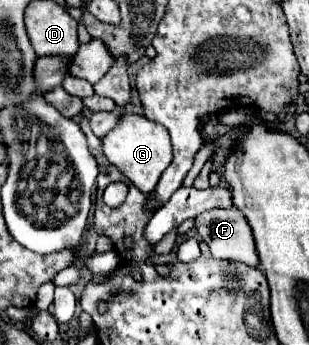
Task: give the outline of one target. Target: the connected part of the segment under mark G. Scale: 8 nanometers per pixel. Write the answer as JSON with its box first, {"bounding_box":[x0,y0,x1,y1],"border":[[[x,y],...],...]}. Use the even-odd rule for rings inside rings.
{"bounding_box":[102,113,172,193],"border":[[[134,113],[122,115],[116,127],[108,131],[106,137],[102,137],[102,151],[106,159],[120,173],[124,173],[142,193],[152,193],[164,169],[172,163],[172,143],[168,131],[162,125],[146,119],[144,115],[134,115]]]}

